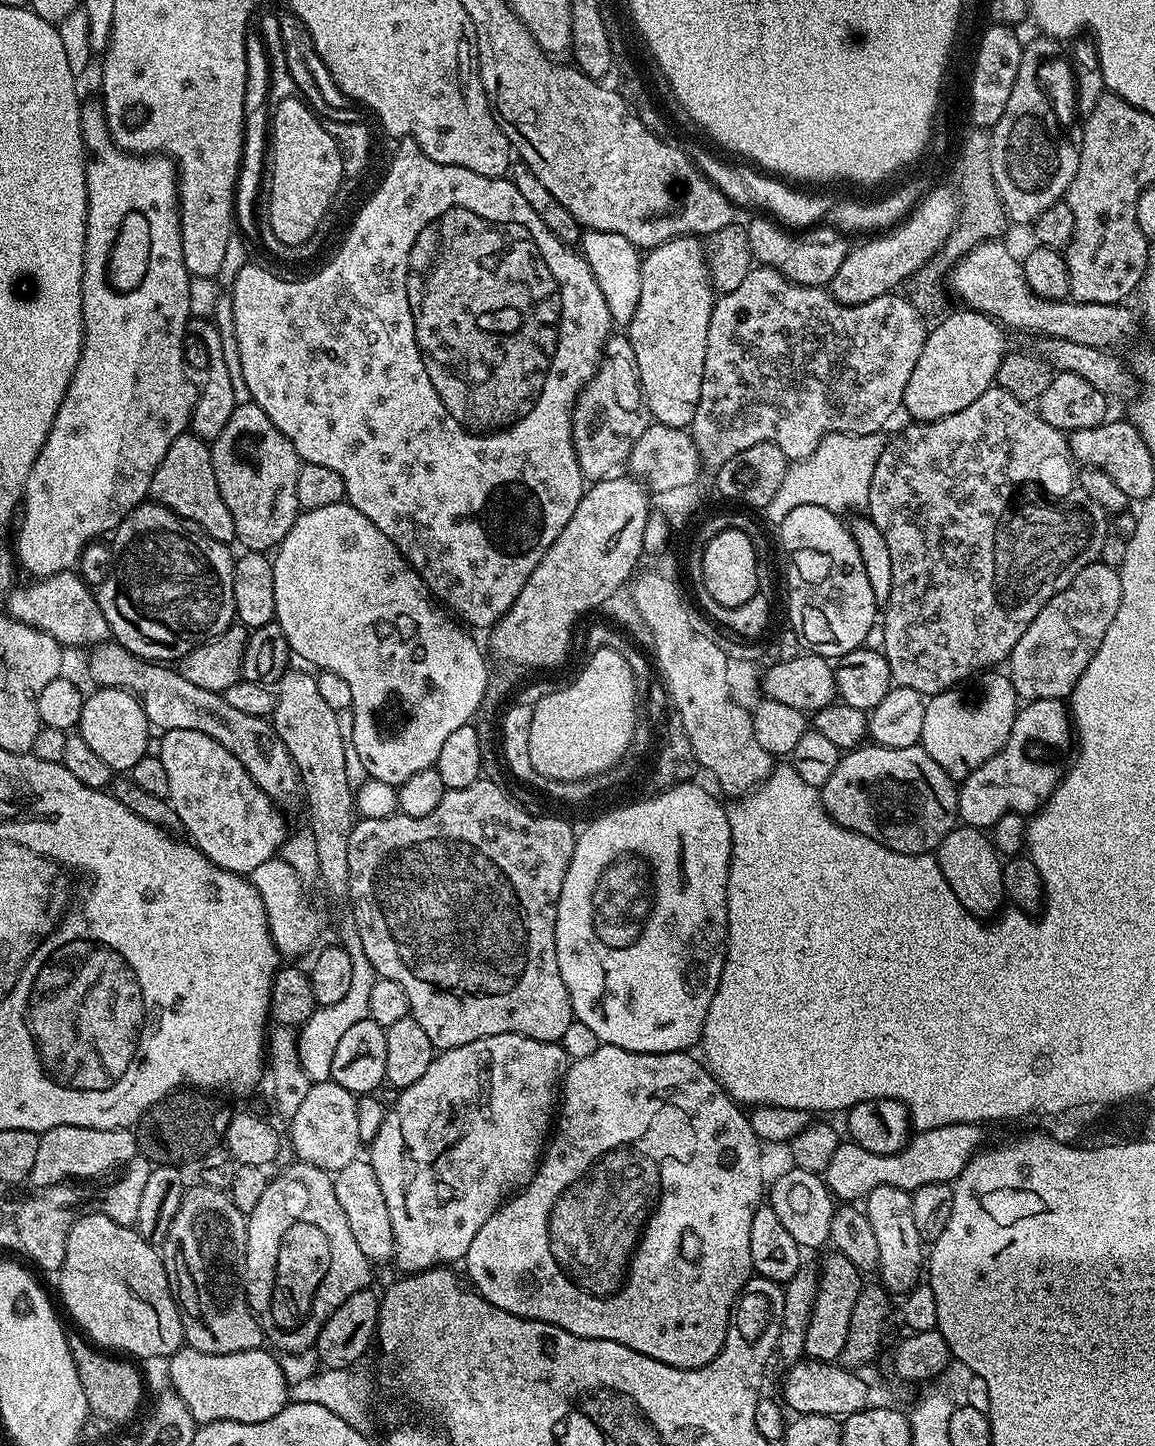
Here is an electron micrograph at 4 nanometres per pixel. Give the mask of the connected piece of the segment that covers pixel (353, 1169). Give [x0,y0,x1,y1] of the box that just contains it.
[332,1158,394,1262]

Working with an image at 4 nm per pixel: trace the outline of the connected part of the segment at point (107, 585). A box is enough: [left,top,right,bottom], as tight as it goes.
[96,502,236,662]

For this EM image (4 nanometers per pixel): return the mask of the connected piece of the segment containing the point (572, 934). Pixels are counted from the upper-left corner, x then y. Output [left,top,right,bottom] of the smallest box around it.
[556,782,732,1052]

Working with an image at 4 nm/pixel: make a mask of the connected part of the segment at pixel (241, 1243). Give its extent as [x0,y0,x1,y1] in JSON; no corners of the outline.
[162,1183,266,1354]

